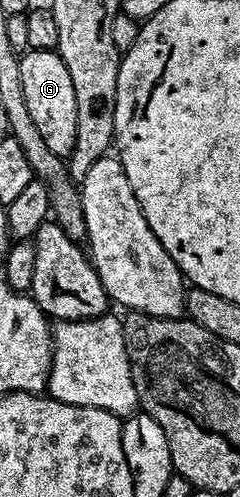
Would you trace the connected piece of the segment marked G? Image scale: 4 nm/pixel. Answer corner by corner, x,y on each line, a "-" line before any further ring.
27,51
20,59
20,83
24,85
24,102
28,102
32,122
36,122
48,150
57,156
69,157
76,146
76,90
72,90
68,66
64,66
57,51

